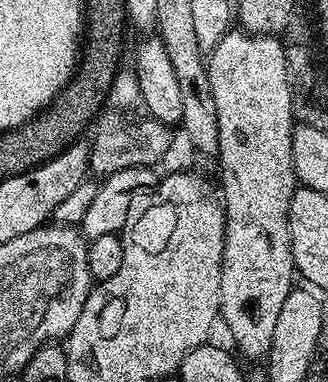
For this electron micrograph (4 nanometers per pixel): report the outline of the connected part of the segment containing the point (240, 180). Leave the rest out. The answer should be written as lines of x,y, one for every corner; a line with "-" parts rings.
230,28
223,38
215,44
213,50
209,51
208,61
206,62
208,80
210,81
210,87
212,88
212,100
216,100
216,120
218,121
218,152
216,155
216,161
222,165
222,194
220,190
220,198
224,203
224,209
226,211
226,239
224,240
224,252
222,253
222,271
220,272
220,288
218,289
218,308
220,311
221,325
226,325
226,330
230,333
231,340
238,345
239,351
237,350
237,353
241,355
243,359
246,357
260,358
260,360
262,360
267,357
269,346
272,344
272,332
275,331
276,320
279,319
280,308
284,304
286,297
288,297
288,292
295,289
296,286
296,271
294,269
294,261
292,260
292,244
290,243
290,229
288,228
288,208
292,204
294,191
299,185
298,177
294,175
294,161
292,160
292,132
296,125
296,119
294,116
294,96
290,93
290,81
288,80
288,68
286,67
286,46
283,45
283,43
278,43
278,41
279,39
277,37
269,34
248,34
241,28

